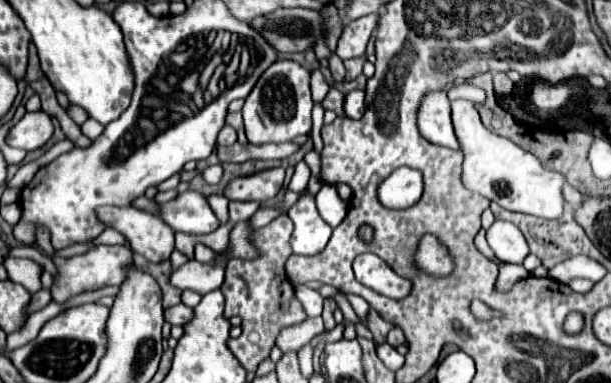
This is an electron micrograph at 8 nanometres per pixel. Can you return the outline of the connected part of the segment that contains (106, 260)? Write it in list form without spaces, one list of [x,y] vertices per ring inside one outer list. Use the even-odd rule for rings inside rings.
[[[95,245],[83,255],[75,257],[55,257],[53,263],[57,267],[57,275],[53,277],[51,287],[51,299],[59,305],[65,305],[71,297],[83,293],[83,291],[95,291],[105,285],[119,285],[125,279],[125,265],[133,261],[133,251],[123,245]]]

